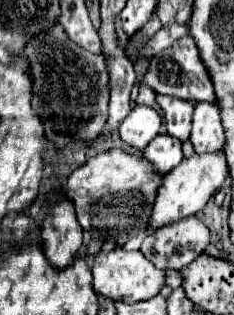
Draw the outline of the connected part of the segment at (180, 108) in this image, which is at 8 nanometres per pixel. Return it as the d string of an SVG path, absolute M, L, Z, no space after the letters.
M157 95L157 103L165 109L165 123L167 133L187 141L191 131L191 117L193 117L193 103L183 99L173 99L171 95Z

